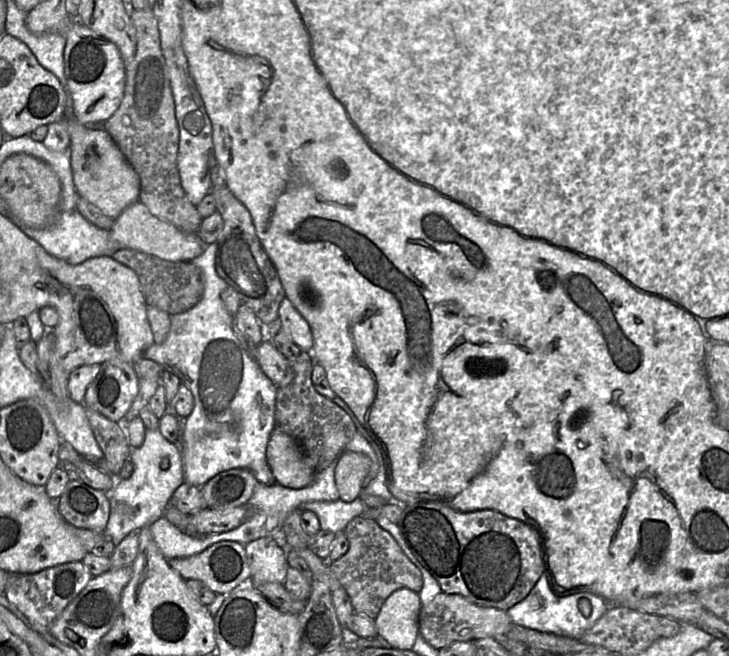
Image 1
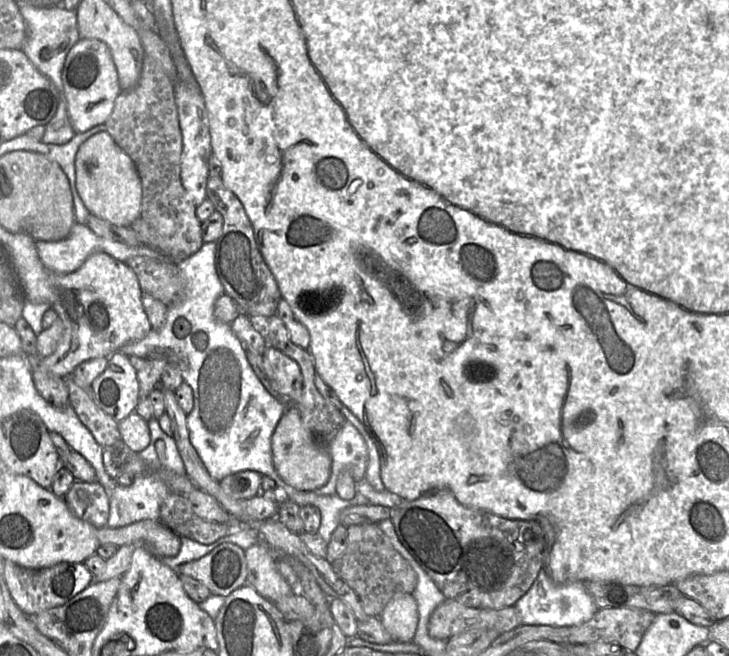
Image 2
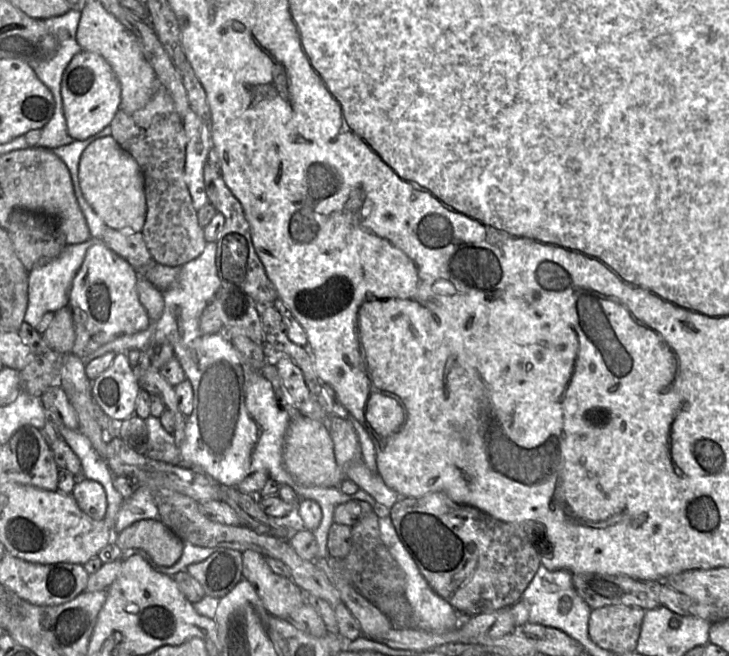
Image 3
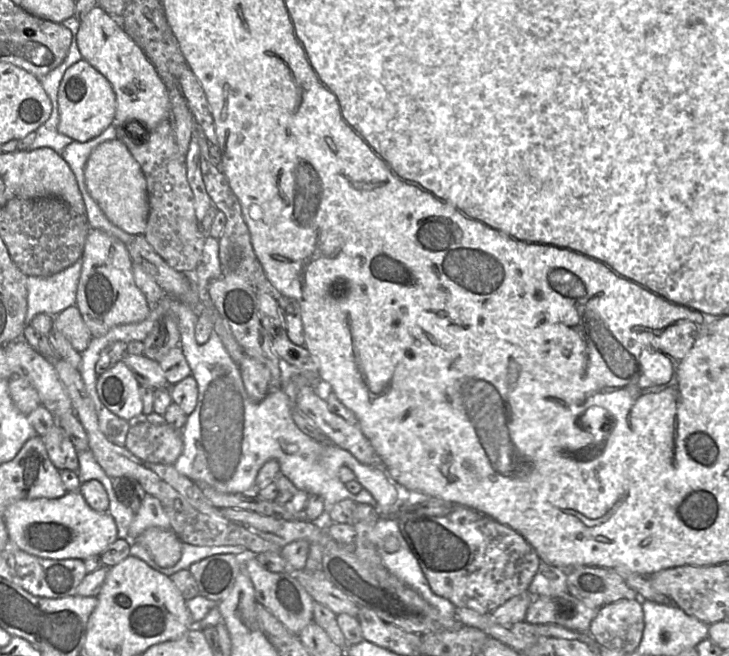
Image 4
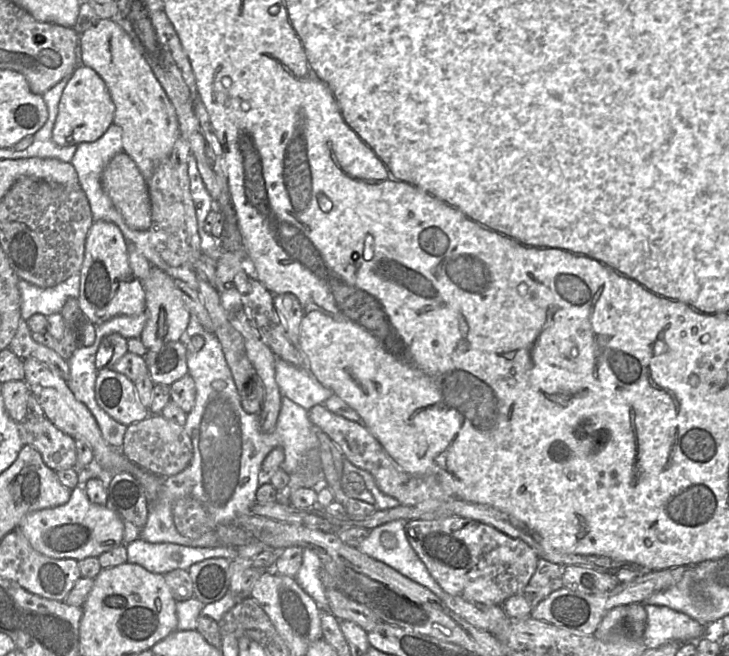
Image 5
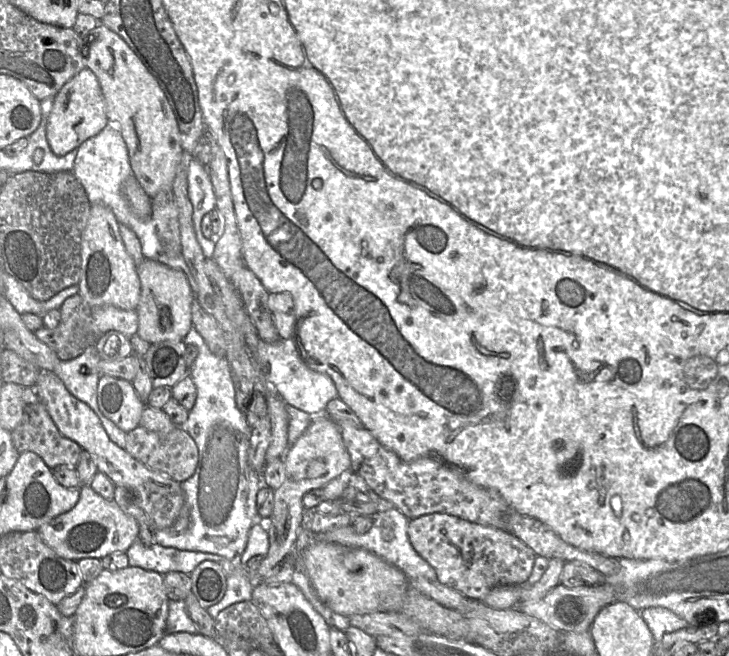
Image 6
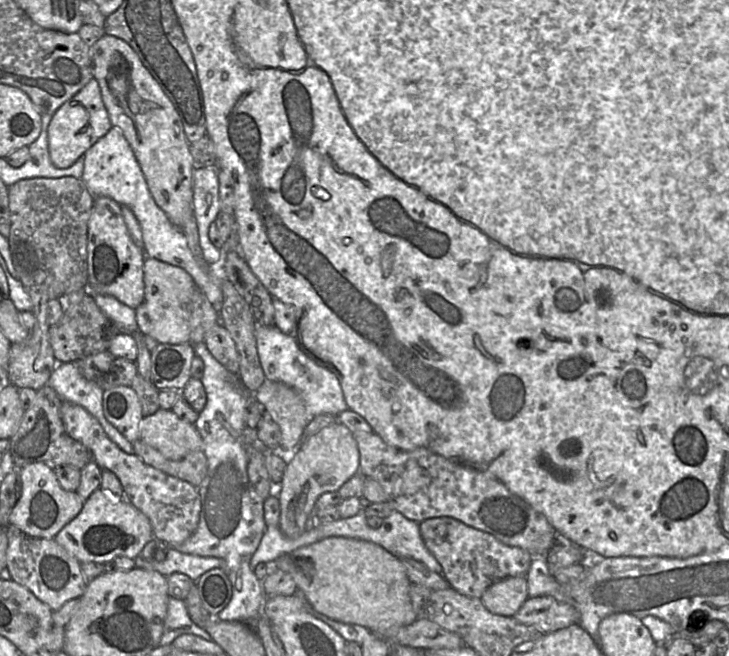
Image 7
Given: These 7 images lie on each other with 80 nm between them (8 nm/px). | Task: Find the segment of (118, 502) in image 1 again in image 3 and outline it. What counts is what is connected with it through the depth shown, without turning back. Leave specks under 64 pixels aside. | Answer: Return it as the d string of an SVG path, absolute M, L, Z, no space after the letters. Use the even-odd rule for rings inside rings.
M150 415L145 419L148 428L147 455L153 460L159 460L171 465L181 464L179 448L175 439L161 424L160 418ZM139 484L132 496L124 499L117 514L114 533L143 519L159 519L159 511L149 487Z

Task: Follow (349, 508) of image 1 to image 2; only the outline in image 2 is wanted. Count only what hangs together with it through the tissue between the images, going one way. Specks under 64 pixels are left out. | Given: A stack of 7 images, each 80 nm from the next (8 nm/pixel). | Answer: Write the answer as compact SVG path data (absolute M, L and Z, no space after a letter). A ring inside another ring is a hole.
M276 472L276 479L273 479L280 491L285 491L289 499L299 506L312 505L319 509L320 526L317 533L328 543L334 529L340 525L339 514L341 510L356 505L369 505L369 500L360 492L357 492L351 499L342 499L337 493L333 495L317 495L313 491L300 491L288 484Z

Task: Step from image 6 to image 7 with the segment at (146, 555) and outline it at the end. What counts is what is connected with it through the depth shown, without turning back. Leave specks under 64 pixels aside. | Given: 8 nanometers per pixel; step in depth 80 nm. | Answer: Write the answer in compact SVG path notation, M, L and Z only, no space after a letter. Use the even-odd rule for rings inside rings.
M170 546L165 549L165 558L162 561L144 559L139 555L134 562L138 568L152 569L165 577L175 572L183 573L194 582L202 574L216 567L220 567L224 573L227 573L227 566L223 559L182 553Z

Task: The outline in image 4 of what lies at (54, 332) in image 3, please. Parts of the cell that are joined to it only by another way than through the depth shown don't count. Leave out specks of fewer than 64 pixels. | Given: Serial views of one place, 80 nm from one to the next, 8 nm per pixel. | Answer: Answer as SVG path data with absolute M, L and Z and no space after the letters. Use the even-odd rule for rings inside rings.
M71 306L56 315L53 320L53 329L61 332L80 354L88 348L93 339L77 306Z

